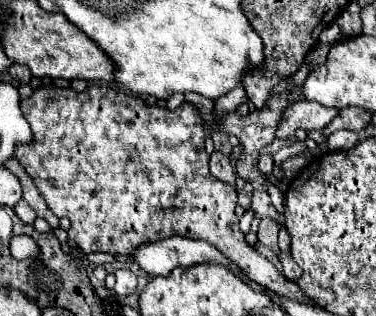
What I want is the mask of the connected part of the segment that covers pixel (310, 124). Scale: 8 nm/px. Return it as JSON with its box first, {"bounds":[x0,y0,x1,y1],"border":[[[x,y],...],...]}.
{"bounds":[277,100,337,138],"border":[[[299,100],[293,106],[285,108],[279,120],[279,126],[277,126],[277,138],[291,138],[295,130],[299,128],[303,128],[305,132],[321,130],[335,116],[337,116],[335,108],[327,108],[317,102],[309,102],[309,100]]]}

